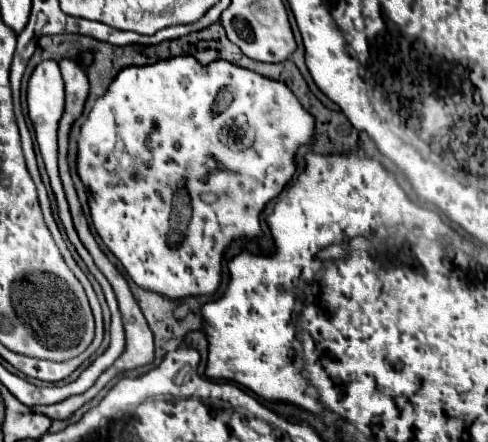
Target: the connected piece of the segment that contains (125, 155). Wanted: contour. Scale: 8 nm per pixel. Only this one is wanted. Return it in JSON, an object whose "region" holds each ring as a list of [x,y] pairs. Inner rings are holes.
{"region":[[[190,55],[174,57],[146,67],[126,67],[116,75],[116,79],[110,83],[108,93],[96,101],[88,121],[80,129],[78,173],[84,181],[92,221],[98,235],[120,259],[136,285],[162,293],[168,299],[210,295],[220,285],[220,261],[230,239],[240,235],[256,237],[262,233],[258,215],[262,213],[266,203],[274,199],[292,179],[294,153],[300,145],[310,143],[312,135],[312,115],[304,111],[304,107],[284,83],[266,79],[254,71],[236,67],[226,61],[200,65]],[[176,127],[180,127],[178,131],[188,131],[188,135],[184,135],[184,182],[190,205],[190,219],[186,221],[186,229],[180,229],[184,225],[178,225],[176,221],[174,203],[178,191],[160,187],[156,183],[160,169],[164,171],[168,165],[166,157],[162,157],[158,153],[158,147],[154,147],[152,133],[162,135],[162,139],[172,147],[172,137],[164,137],[164,133],[160,131],[176,131]],[[152,157],[158,157],[154,159],[158,161],[158,167],[150,163]],[[134,187],[138,187],[138,193],[132,193]]]}

